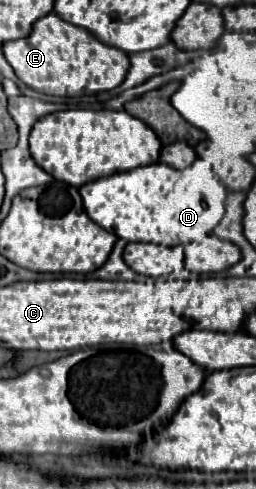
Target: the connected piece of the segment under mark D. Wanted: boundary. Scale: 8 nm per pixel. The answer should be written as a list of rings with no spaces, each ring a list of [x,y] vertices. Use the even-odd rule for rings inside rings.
[[[197,159],[187,169],[173,169],[163,163],[135,167],[131,171],[123,171],[123,173],[117,173],[111,177],[91,181],[91,183],[83,185],[79,189],[79,193],[83,197],[87,215],[95,223],[99,223],[103,229],[115,233],[117,237],[121,237],[125,241],[151,241],[151,243],[167,245],[167,247],[187,245],[199,237],[209,235],[225,215],[225,197],[227,197],[225,185],[217,179],[211,165],[203,159]]]

